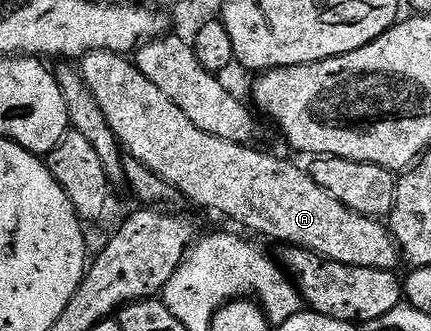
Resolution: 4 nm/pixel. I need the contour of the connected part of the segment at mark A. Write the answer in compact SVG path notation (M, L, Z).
M96 50L81 59L78 69L127 155L169 182L176 189L177 195L184 197L185 194L194 205L217 210L230 221L237 222L240 226L249 226L254 233L261 234L264 238L288 242L284 244L289 247L301 246L303 250L312 250L323 258L351 266L391 271L397 269L396 239L381 219L368 218L334 200L334 196L330 196L326 188L318 188L318 184L314 184L307 169L300 167L299 170L294 163L287 162L284 158L275 158L272 154L251 150L251 145L239 146L230 140L210 136L210 132L202 132L202 128L194 128L194 124L186 120L182 108L178 108L174 100L168 99L155 84L146 80L146 76L142 76L135 61L122 54L111 54L108 50Z

